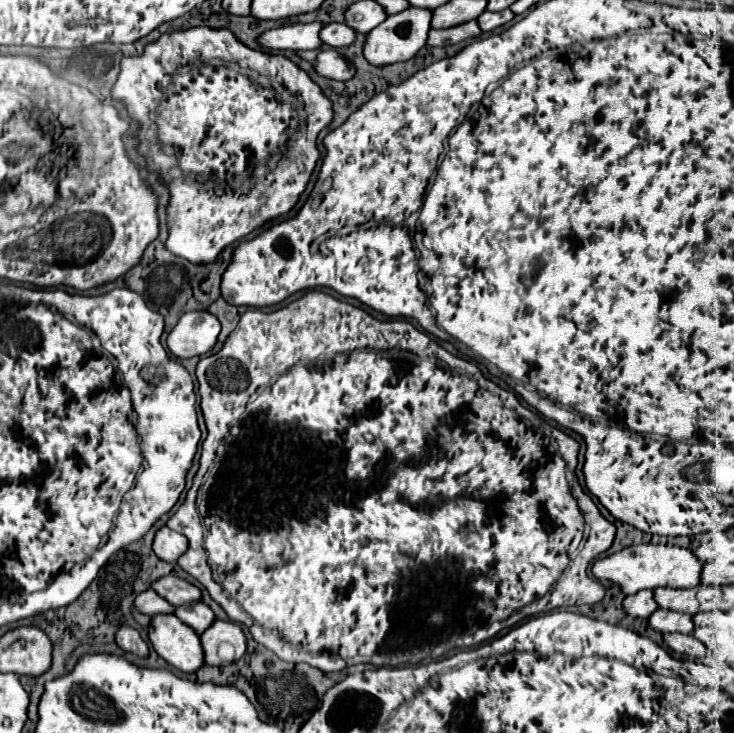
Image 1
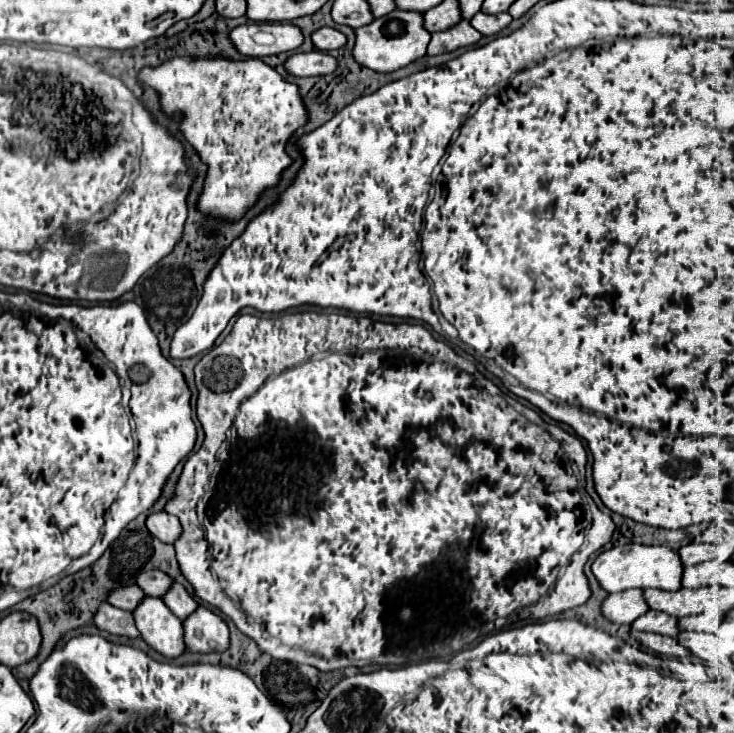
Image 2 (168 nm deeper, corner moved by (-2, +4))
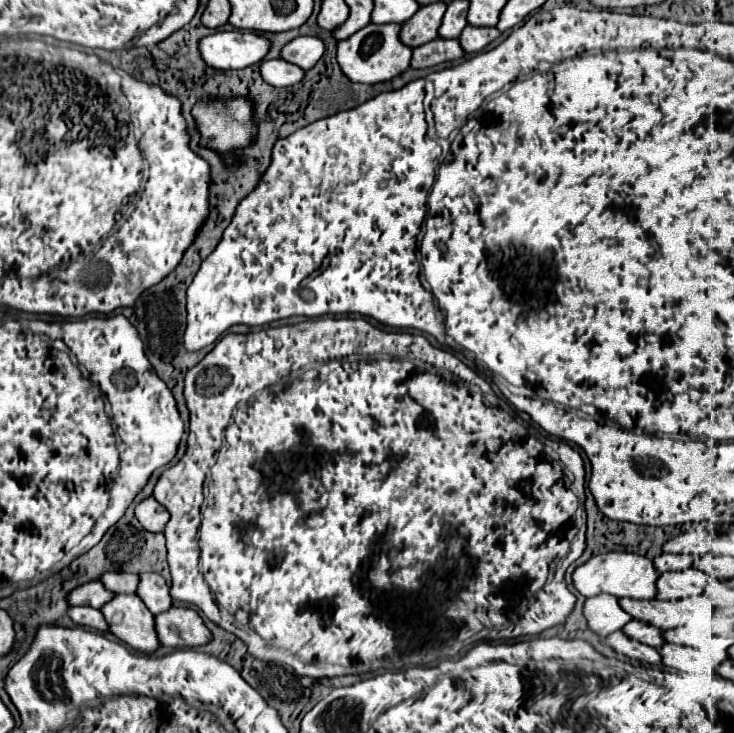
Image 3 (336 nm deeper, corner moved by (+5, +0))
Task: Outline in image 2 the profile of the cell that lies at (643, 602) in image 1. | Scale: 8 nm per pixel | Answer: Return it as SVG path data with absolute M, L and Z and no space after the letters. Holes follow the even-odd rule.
M619 591L619 593L609 593L605 601L601 603L601 613L607 617L611 623L617 625L631 625L637 617L647 613L649 607L645 607L645 599L641 599L643 591Z

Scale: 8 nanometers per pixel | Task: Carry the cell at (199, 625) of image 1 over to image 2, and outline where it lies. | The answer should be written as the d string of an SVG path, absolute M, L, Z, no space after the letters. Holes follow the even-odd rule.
M173 583L161 599L171 609L171 613L177 615L179 619L185 619L185 615L191 615L199 607L197 601L183 589L181 583Z

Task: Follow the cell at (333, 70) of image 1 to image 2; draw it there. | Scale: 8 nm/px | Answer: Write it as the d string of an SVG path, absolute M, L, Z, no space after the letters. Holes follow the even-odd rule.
M321 51L311 53L295 53L287 57L283 63L285 71L293 77L311 77L311 75L327 75L335 67L335 59Z

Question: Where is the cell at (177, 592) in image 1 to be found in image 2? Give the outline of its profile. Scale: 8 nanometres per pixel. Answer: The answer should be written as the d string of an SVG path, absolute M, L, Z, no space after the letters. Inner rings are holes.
M143 571L139 577L137 577L137 585L143 589L145 595L149 597L161 597L165 595L165 589L169 589L173 583L173 579L169 575L165 575L163 571Z

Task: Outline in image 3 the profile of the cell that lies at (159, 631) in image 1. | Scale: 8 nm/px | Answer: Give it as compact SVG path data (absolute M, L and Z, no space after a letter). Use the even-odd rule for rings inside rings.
M116 595L102 607L102 613L110 631L132 649L154 653L160 647L158 633L154 631L154 615L138 595Z

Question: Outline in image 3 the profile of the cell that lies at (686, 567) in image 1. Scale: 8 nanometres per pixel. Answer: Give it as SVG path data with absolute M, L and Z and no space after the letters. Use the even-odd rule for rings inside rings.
M604 553L604 555L596 555L590 561L586 561L584 565L580 565L572 579L574 579L574 587L586 595L586 597L594 597L600 593L608 593L614 595L618 599L622 597L632 597L632 599L654 599L658 595L658 587L656 587L656 579L658 579L658 569L654 567L652 559L636 555L636 553Z

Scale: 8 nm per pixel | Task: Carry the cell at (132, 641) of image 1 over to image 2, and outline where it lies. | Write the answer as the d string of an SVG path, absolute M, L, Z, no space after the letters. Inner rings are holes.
M101 603L99 609L93 615L93 623L107 633L113 635L127 635L127 637L139 637L139 631L133 623L133 615L129 611L121 611L109 603Z

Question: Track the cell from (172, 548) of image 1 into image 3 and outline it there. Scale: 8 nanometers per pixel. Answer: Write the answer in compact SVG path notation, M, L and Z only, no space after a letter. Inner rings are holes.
M144 499L136 505L136 517L146 527L146 531L162 533L166 529L166 523L170 521L170 513L166 507L162 507L156 499Z

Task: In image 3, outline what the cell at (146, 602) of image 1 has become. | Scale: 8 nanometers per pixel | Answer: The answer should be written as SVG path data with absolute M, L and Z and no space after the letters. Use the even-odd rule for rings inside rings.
M92 581L92 583L76 587L68 595L68 601L70 601L70 605L90 605L94 609L102 609L110 599L114 599L114 595L116 593L102 587L100 581Z

